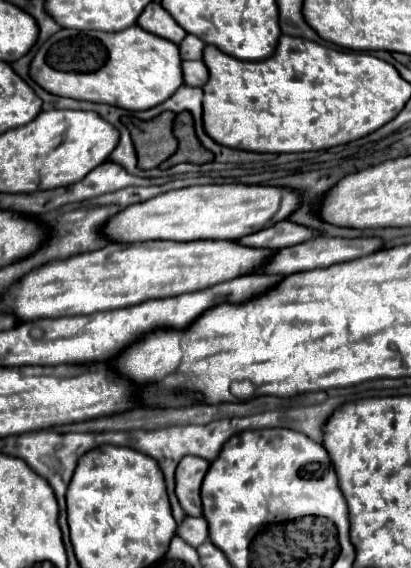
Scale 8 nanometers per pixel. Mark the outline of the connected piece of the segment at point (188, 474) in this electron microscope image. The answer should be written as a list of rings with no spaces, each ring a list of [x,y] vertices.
[[[184,456],[176,468],[176,496],[188,516],[202,516],[200,484],[210,462],[198,456]]]

